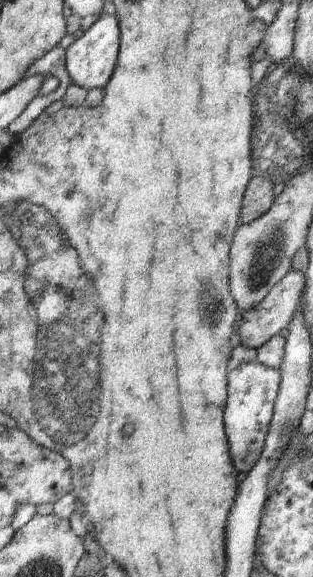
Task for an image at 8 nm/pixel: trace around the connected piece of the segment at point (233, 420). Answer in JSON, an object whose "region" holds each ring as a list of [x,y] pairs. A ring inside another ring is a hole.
{"region":[[[257,362],[241,364],[229,374],[229,404],[225,408],[225,426],[237,472],[248,472],[257,464],[272,421],[275,399],[279,395],[280,374]]]}

